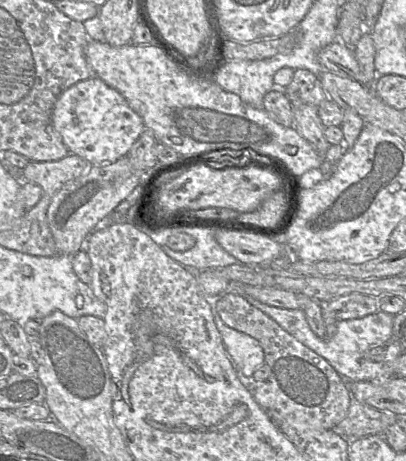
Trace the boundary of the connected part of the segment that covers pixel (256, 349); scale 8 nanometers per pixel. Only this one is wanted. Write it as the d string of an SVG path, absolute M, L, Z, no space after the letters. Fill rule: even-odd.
M216 311L213 316L235 369L246 382L249 381L254 371L265 362L261 344L255 338L228 327Z

